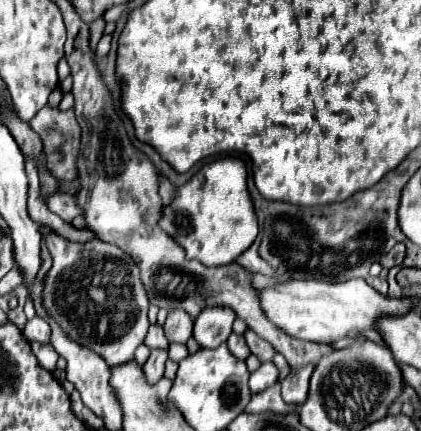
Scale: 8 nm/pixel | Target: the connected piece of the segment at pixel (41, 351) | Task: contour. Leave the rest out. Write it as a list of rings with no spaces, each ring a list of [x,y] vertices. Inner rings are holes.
[[[34,342],[34,344],[32,344],[32,352],[36,354],[38,362],[40,362],[46,370],[54,372],[54,368],[56,368],[56,360],[58,360],[58,354],[56,354],[56,350],[54,350],[50,344],[38,344],[38,342]]]

